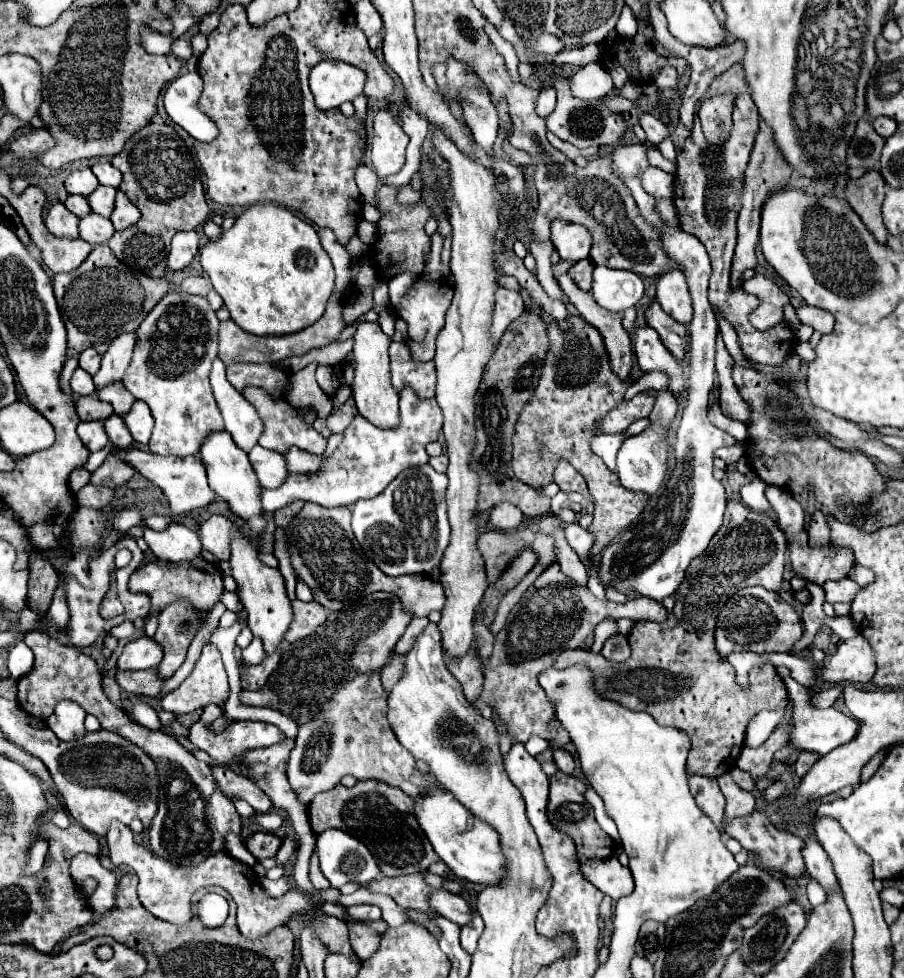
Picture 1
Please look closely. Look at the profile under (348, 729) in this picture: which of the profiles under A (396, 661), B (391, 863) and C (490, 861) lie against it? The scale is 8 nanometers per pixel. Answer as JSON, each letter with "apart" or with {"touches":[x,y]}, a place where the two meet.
{"A":{"touches":[381,683]},"B":{"touches":[390,785]},"C":{"touches":[427,793]}}

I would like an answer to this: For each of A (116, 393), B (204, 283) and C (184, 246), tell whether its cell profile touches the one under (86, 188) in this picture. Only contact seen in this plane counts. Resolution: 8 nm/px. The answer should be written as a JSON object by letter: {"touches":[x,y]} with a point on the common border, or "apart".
{"A":"apart","B":"apart","C":"apart"}

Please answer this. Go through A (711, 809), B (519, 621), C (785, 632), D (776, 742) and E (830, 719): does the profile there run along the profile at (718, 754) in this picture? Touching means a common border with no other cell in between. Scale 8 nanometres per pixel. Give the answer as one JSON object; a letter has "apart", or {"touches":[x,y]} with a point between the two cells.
{"A":{"touches":[703,775]},"B":{"touches":[656,621]},"C":{"touches":[723,607]},"D":{"touches":[739,754]},"E":{"touches":[787,691]}}

